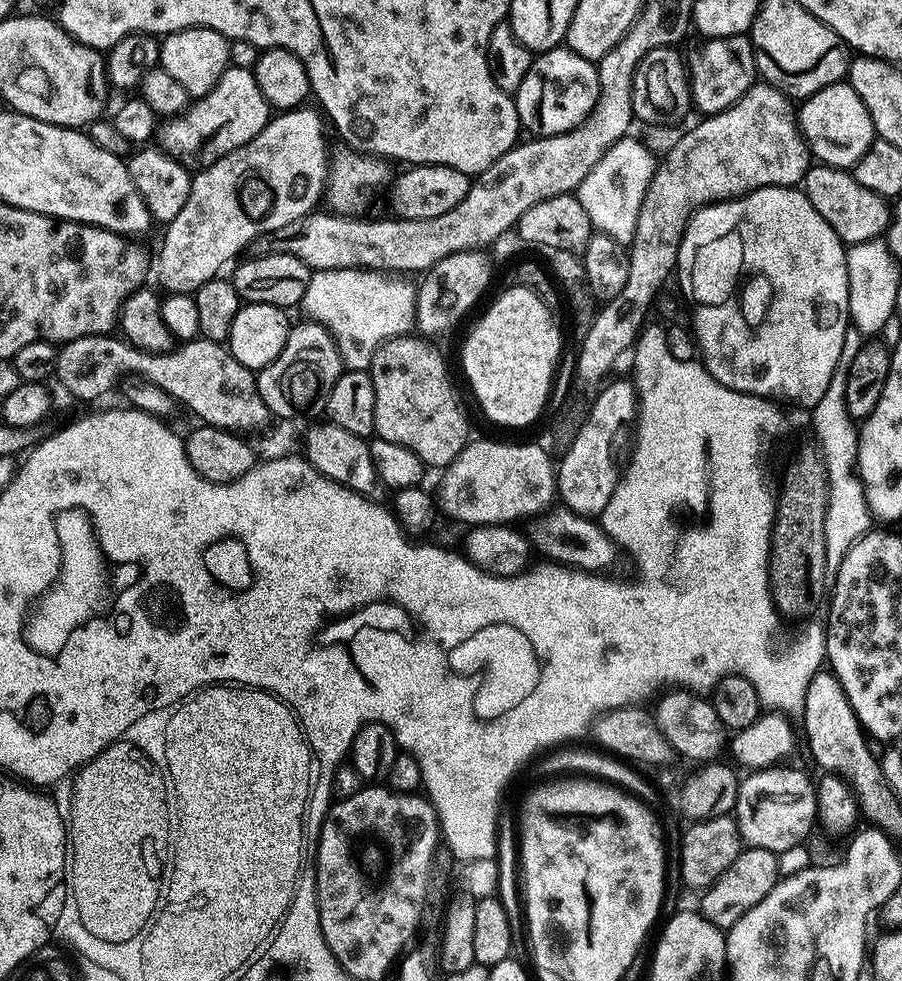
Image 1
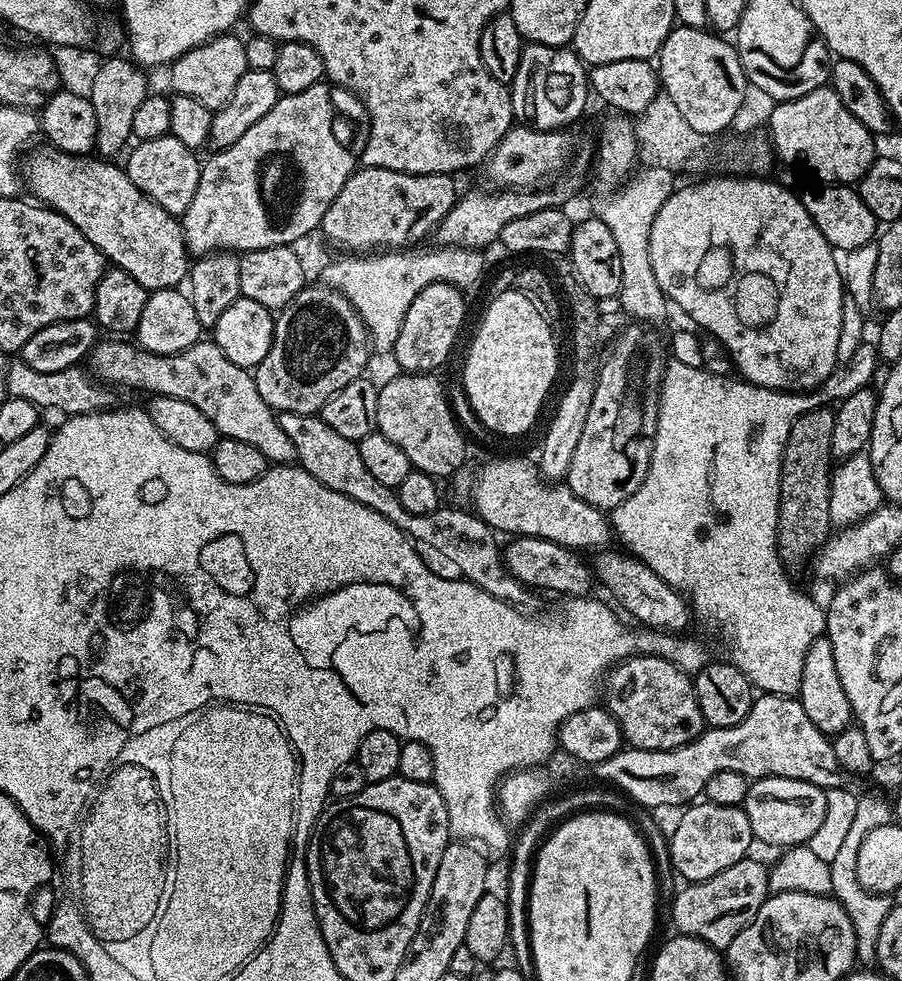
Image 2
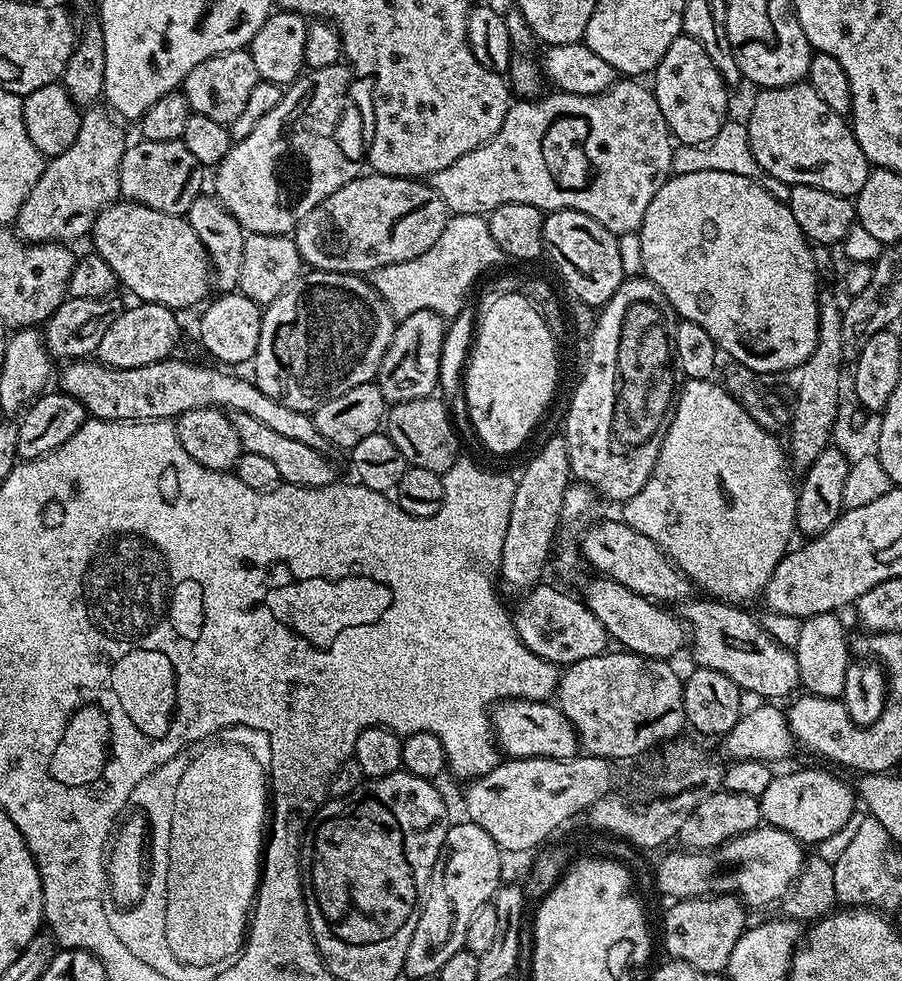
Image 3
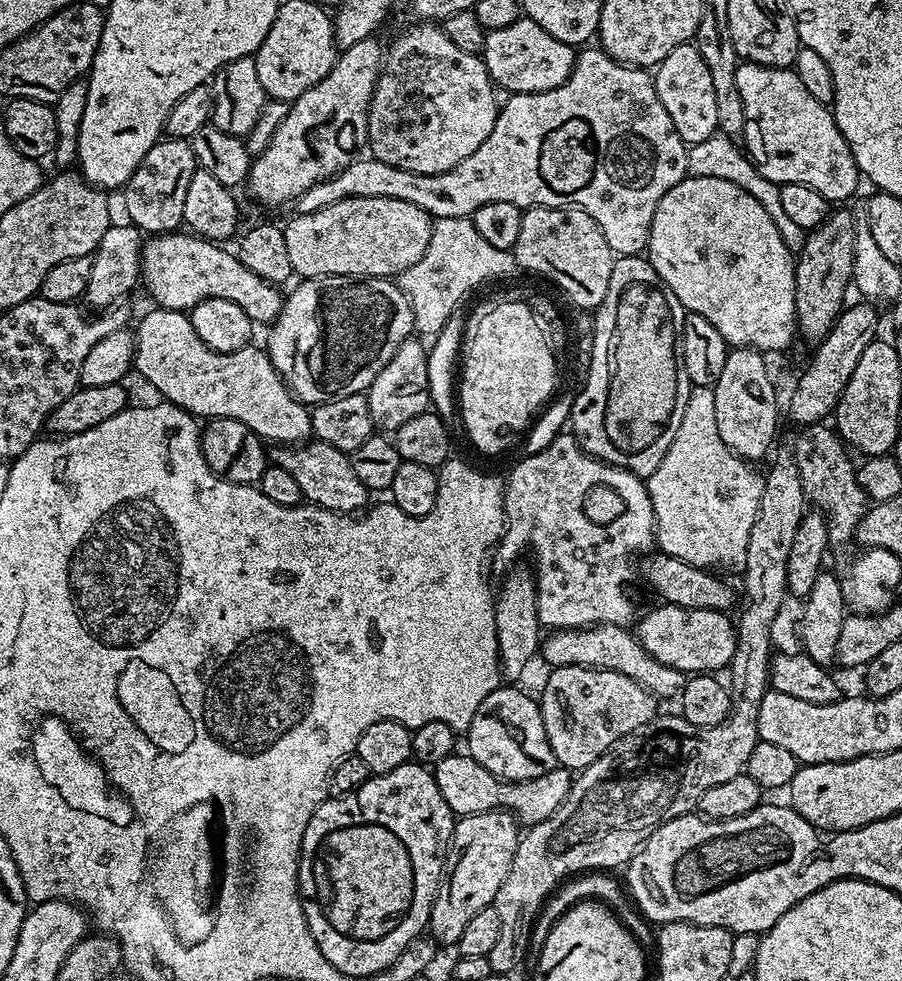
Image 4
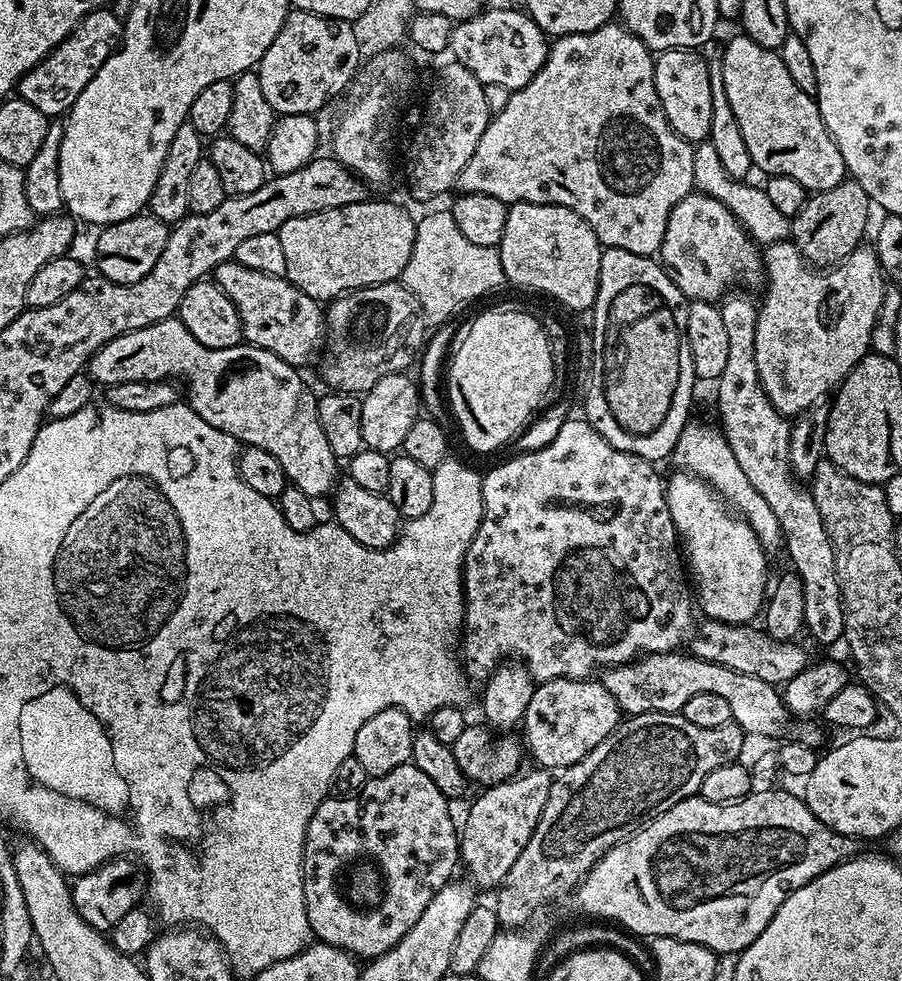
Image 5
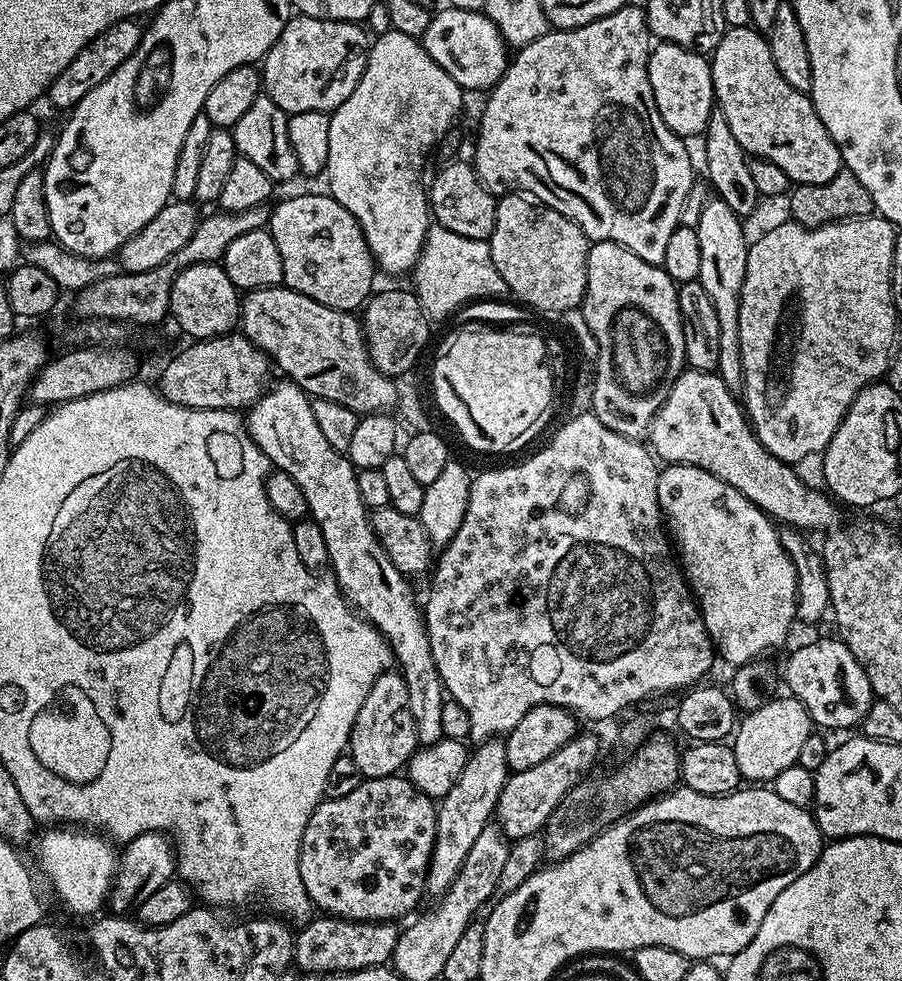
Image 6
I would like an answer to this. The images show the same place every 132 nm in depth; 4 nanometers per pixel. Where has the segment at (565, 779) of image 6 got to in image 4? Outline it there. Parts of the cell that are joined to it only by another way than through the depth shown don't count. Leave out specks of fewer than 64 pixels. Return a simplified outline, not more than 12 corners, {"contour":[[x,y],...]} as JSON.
{"contour":[[503,810],[455,821],[428,919],[437,945],[495,901],[521,835]]}

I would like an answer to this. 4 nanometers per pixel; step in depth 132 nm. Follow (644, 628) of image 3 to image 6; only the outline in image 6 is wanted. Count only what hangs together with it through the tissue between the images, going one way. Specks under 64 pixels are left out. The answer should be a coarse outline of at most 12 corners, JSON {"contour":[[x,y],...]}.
{"contour":[[843,640],[788,656],[782,684],[813,725],[855,729],[874,693]]}

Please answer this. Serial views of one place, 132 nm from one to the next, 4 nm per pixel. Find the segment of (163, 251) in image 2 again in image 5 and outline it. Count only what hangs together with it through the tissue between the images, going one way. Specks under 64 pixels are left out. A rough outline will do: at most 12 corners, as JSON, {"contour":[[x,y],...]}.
{"contour":[[220,264],[244,340],[293,366],[317,359],[326,316],[285,277]]}

